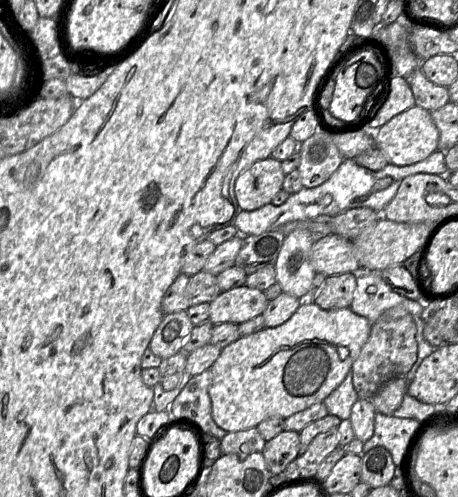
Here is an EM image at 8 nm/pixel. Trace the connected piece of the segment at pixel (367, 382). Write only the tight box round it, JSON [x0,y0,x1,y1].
[350,306,417,400]

